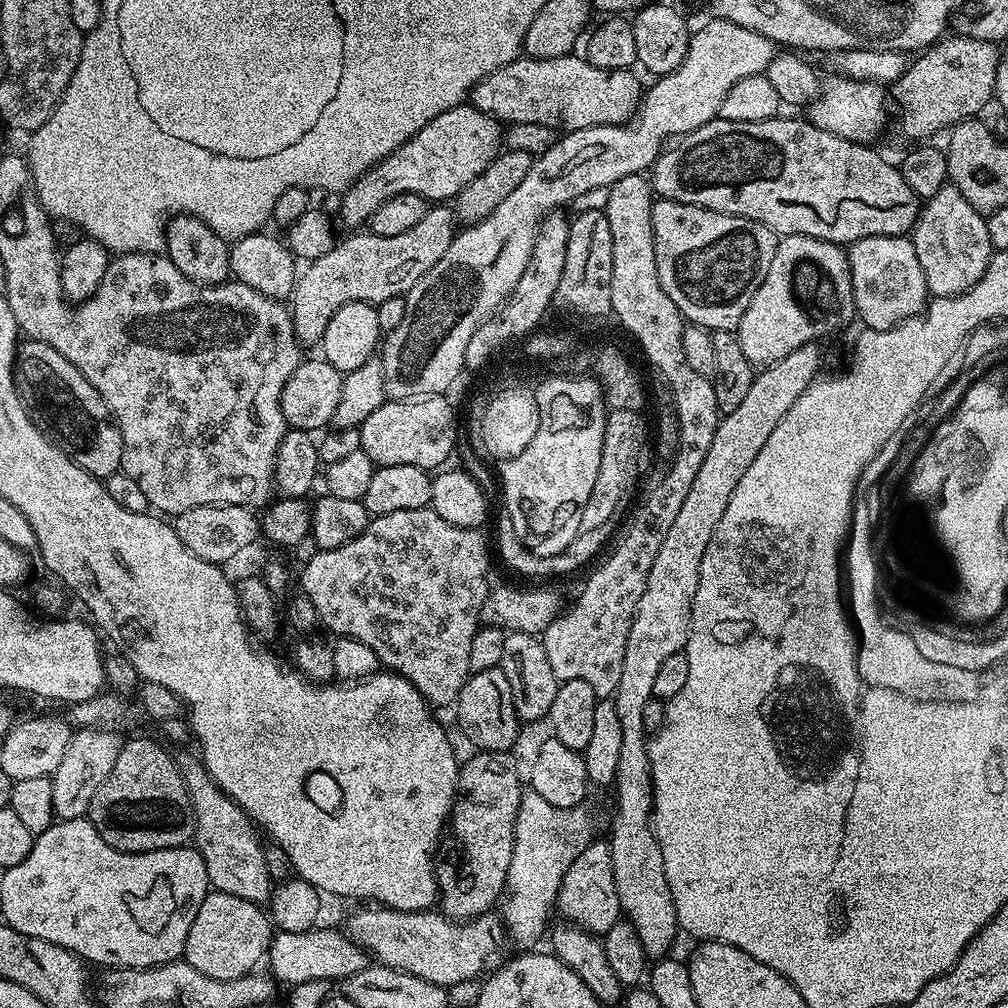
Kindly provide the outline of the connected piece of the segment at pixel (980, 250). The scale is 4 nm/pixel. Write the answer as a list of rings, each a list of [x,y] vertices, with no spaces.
[[[951,182],[944,184],[942,190],[921,207],[910,239],[933,297],[957,296],[970,291],[982,278],[994,251],[985,213],[974,210]]]

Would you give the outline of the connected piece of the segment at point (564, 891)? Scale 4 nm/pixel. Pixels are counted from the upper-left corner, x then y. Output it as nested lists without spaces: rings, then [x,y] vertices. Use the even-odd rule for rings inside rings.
[[[593,839],[570,862],[566,874],[560,883],[560,895],[558,897],[558,909],[569,925],[583,928],[591,934],[603,934],[610,930],[610,926],[621,923],[622,913],[618,902],[618,890],[614,886],[614,862],[612,861],[611,843]]]

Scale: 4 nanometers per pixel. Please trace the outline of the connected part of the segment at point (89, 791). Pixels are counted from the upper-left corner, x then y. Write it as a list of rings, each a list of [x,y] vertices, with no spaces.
[[[108,726],[80,728],[73,731],[70,742],[66,746],[66,754],[62,754],[62,762],[58,762],[58,770],[51,774],[54,806],[52,811],[57,821],[79,820],[87,817],[88,807],[102,782],[114,770],[114,762],[118,762],[118,754],[122,747],[122,739]]]

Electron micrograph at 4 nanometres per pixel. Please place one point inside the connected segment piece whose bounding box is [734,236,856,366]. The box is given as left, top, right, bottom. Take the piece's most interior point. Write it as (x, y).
(773, 326)

